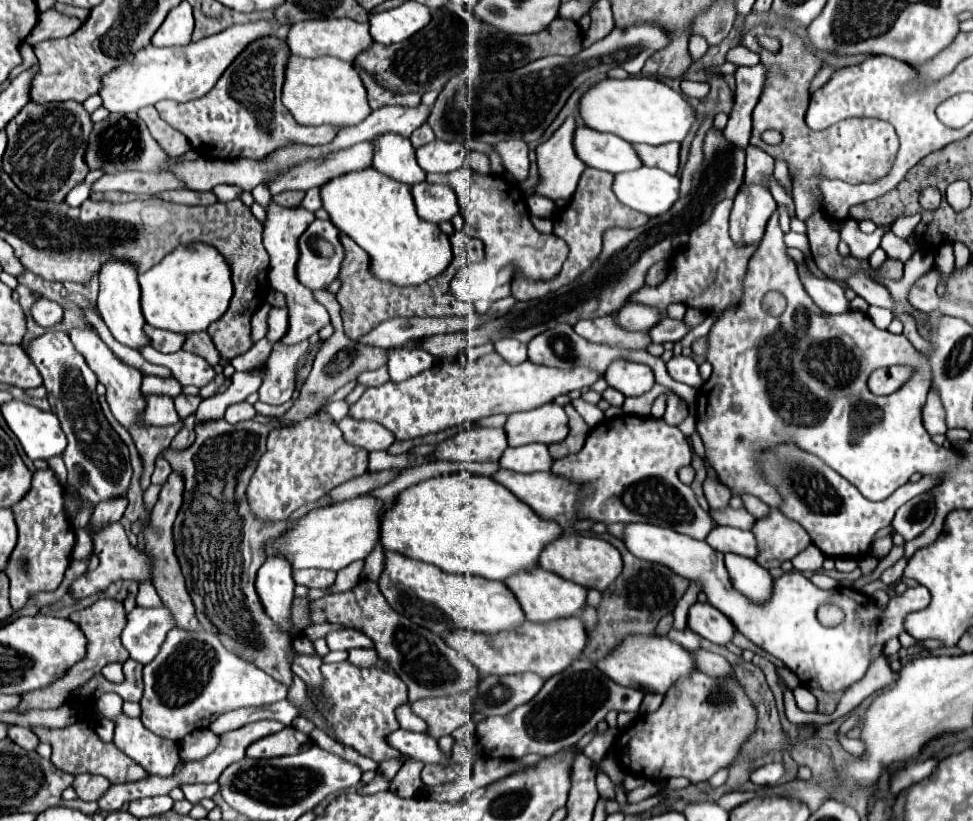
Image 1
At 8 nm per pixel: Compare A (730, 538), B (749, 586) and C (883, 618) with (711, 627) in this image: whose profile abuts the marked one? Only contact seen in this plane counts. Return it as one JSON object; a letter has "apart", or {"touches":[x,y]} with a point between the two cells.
{"A":"apart","B":"apart","C":{"touches":[722,613]}}

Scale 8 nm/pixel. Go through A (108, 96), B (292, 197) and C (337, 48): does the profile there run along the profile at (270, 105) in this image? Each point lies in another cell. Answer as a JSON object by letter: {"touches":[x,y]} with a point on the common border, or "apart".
{"A":{"touches":[217,81]},"B":"apart","C":{"touches":[287,46]}}

